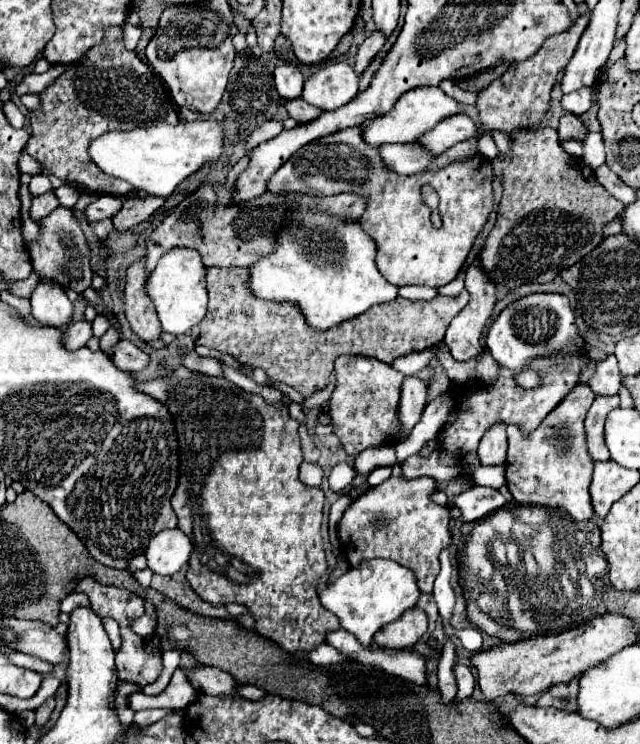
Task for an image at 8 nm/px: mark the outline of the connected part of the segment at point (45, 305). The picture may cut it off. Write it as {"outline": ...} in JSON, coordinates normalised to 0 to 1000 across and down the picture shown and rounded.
{"outline":[[[59,382],[47,398],[56,433],[84,441],[103,441],[113,433],[113,406],[94,382]]]}

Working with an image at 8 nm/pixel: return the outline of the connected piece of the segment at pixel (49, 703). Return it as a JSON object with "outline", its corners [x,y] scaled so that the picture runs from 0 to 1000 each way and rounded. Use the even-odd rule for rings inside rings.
{"outline":[[[75,938],[75,941],[72,941],[72,944],[56,954],[56,973],[69,976],[69,973],[75,970],[75,965],[78,965],[84,949],[88,949],[88,941],[84,941],[84,938]]]}

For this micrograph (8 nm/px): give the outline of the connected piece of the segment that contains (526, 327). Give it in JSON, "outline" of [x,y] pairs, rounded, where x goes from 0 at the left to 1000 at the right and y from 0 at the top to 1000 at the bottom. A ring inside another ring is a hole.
{"outline":[[[831,395],[822,401],[813,401],[800,406],[794,414],[784,417],[784,422],[772,430],[763,452],[759,465],[769,476],[769,481],[813,503],[825,495],[825,487],[847,478],[891,478],[913,468],[913,454],[906,452],[903,441],[897,438],[897,422],[891,417],[888,401],[878,395]]]}

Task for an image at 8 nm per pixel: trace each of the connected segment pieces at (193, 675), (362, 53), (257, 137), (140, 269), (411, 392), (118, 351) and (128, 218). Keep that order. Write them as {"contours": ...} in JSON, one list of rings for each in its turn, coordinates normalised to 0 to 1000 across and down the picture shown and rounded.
{"contours":[[[[316,895],[313,901],[297,901],[294,914],[303,925],[316,927],[319,933],[369,933],[369,938],[375,938],[369,914],[347,901]]],[[[584,40],[584,43],[563,59],[559,73],[553,75],[553,94],[556,94],[559,102],[572,94],[572,89],[578,86],[578,81],[597,67],[597,62],[600,62],[600,46],[594,46],[594,40]]],[[[419,161],[419,164],[413,164],[413,167],[409,167],[406,172],[400,172],[400,175],[391,180],[391,185],[384,188],[388,202],[400,199],[406,191],[416,191],[416,188],[434,183],[441,175],[444,175],[444,169],[441,169],[441,164],[434,164],[434,161]]],[[[216,347],[197,363],[197,390],[194,390],[194,422],[206,444],[225,460],[250,457],[253,452],[244,414],[238,411],[238,403],[231,401],[231,395],[225,395],[231,368],[234,366],[228,363],[228,347]]],[[[634,505],[625,532],[625,591],[634,591],[663,551],[669,516],[650,505]]],[[[188,457],[169,473],[169,478],[175,481],[175,487],[188,497],[197,497],[197,500],[206,500],[206,503],[225,497],[231,492],[231,487],[234,487],[234,478],[225,470],[219,470],[216,465],[209,465],[203,457]]],[[[231,263],[231,266],[197,266],[191,280],[175,290],[175,301],[181,309],[200,309],[225,296],[231,296],[256,269]]]]}

